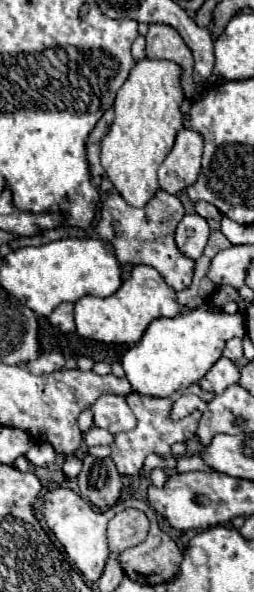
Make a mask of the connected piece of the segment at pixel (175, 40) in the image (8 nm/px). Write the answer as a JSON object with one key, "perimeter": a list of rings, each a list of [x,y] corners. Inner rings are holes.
{"perimeter":[[[151,24],[147,32],[147,58],[171,60],[183,68],[181,84],[185,88],[185,96],[191,98],[195,94],[193,82],[193,54],[189,46],[183,42],[181,34],[167,24]]]}

